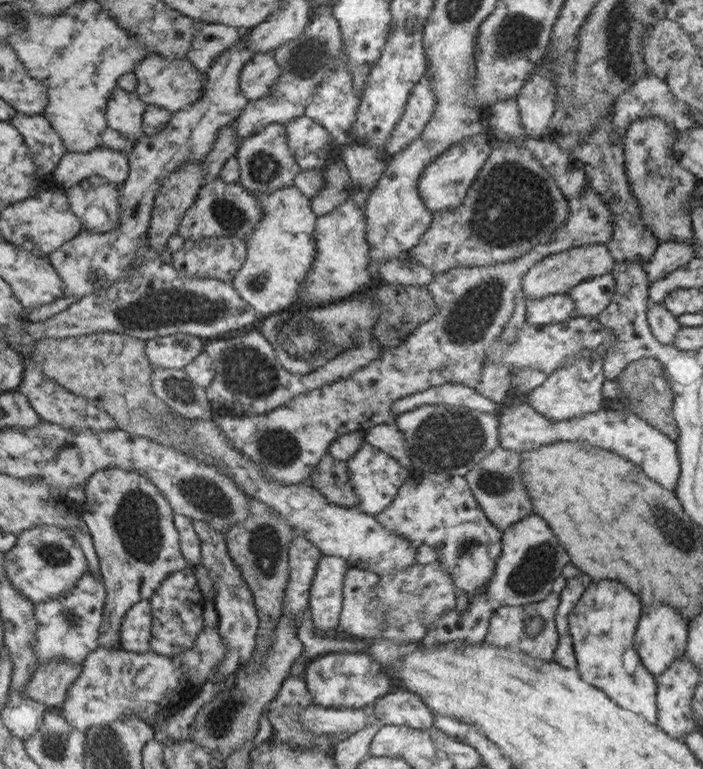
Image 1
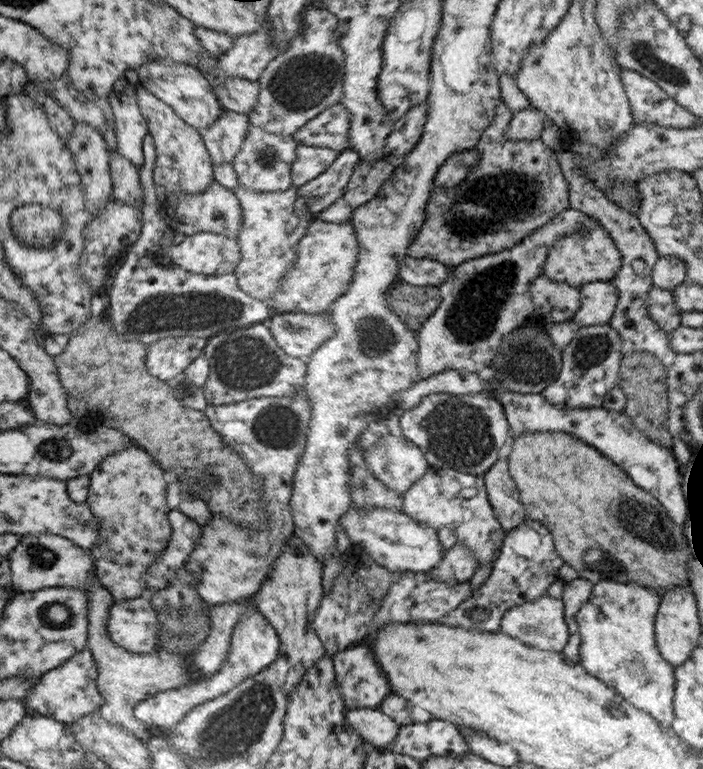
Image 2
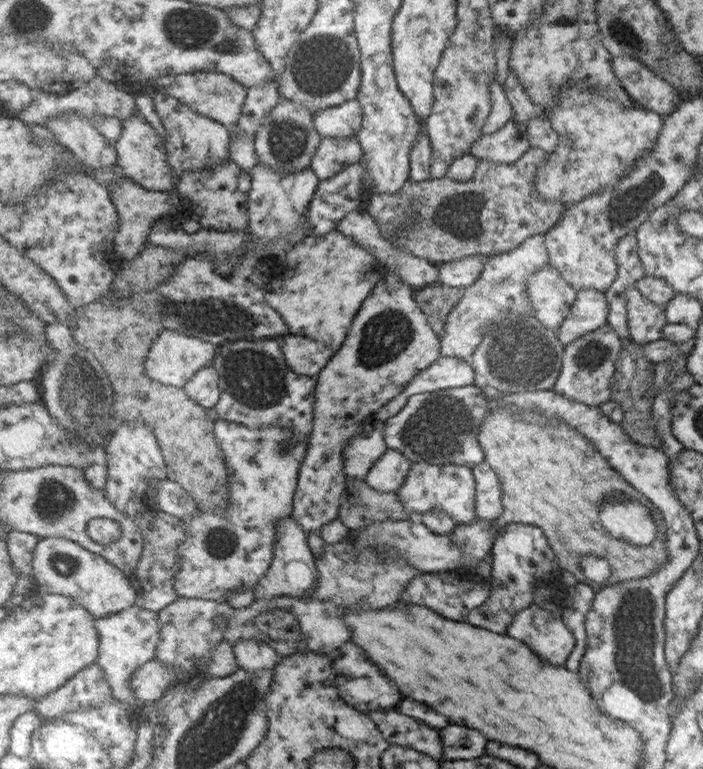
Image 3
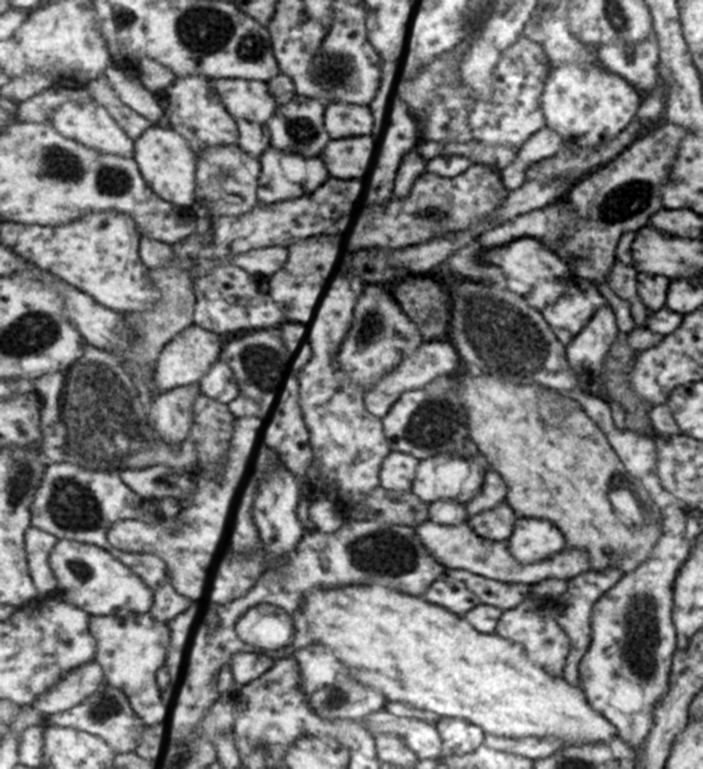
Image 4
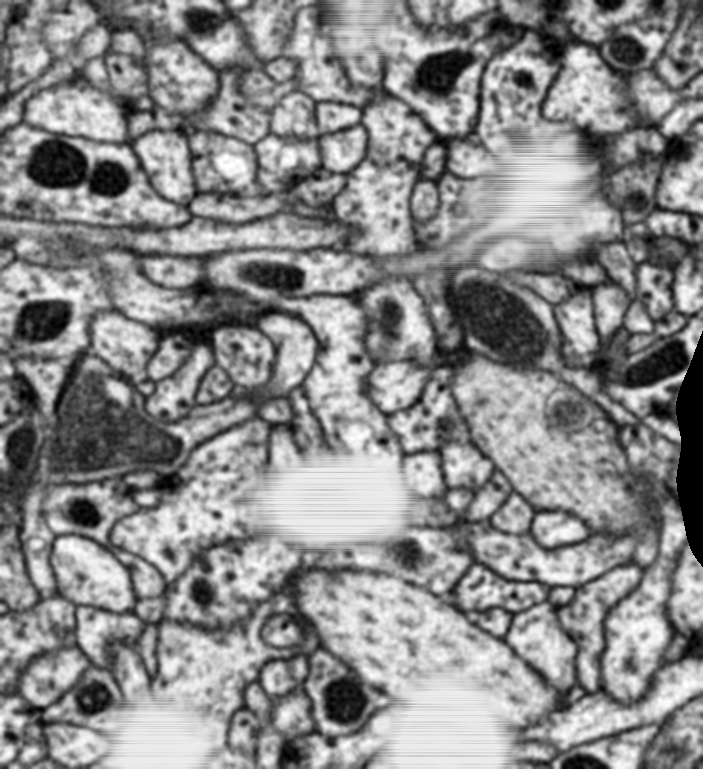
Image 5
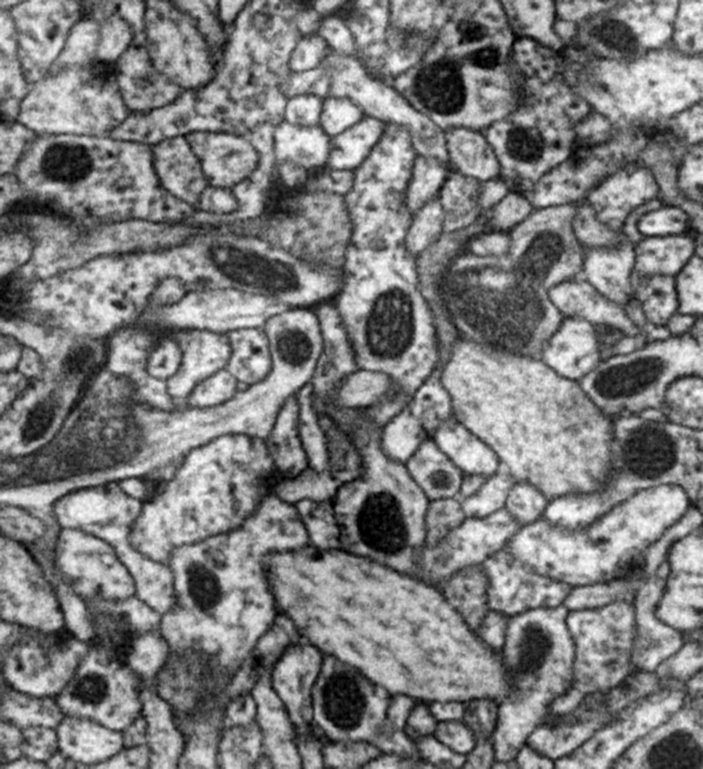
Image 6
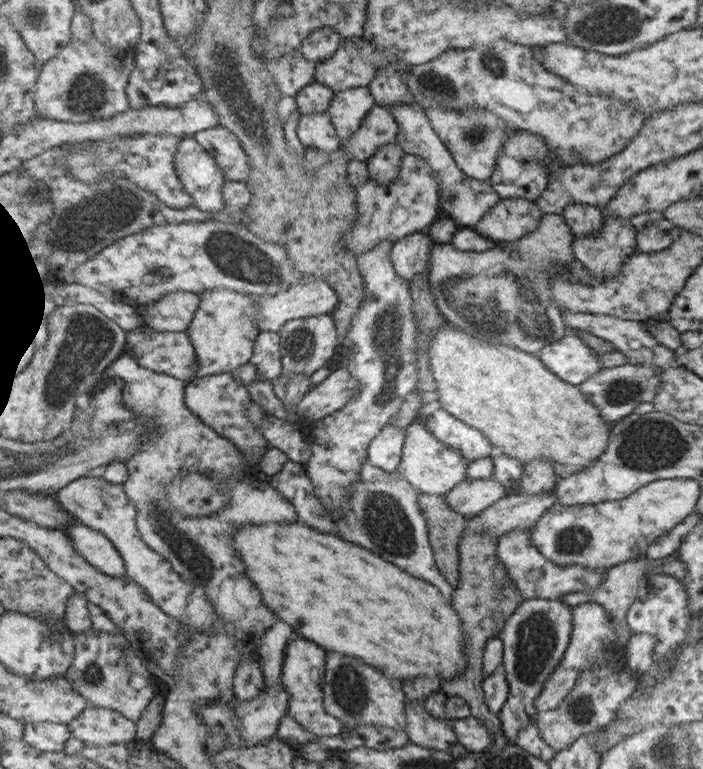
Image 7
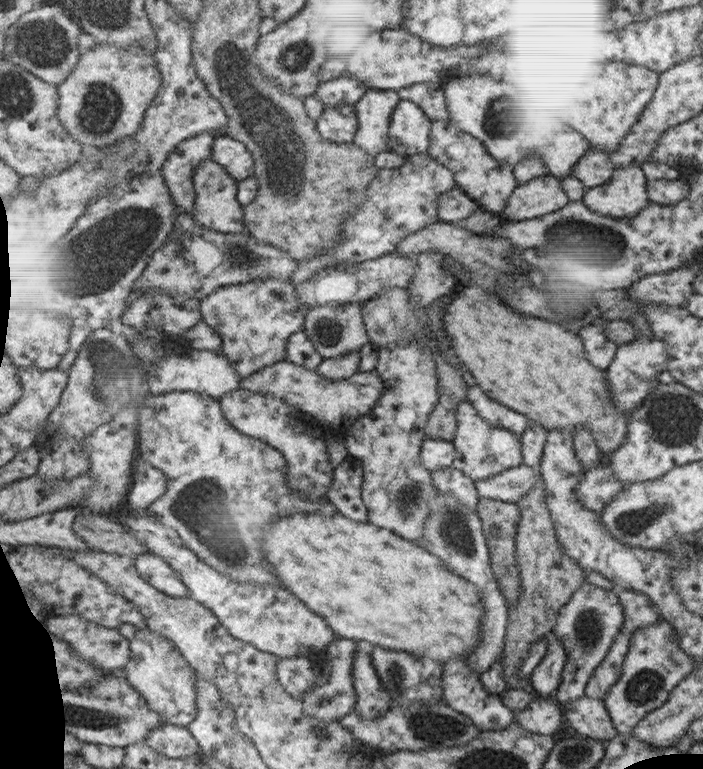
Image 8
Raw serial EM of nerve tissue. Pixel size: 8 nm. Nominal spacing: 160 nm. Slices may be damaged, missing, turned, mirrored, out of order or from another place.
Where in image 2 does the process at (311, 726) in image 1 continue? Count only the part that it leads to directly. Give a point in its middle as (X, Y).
(375, 726)

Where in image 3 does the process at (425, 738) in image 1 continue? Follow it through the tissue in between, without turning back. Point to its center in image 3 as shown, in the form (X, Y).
(460, 743)

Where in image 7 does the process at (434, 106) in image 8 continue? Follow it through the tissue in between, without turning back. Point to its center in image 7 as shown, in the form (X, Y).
(387, 89)

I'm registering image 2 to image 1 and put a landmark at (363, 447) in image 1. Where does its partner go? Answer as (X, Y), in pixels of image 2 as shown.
(366, 432)

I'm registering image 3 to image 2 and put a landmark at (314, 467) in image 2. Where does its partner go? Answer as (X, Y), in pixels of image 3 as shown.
(308, 482)

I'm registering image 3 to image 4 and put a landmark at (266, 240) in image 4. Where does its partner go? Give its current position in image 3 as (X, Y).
(260, 247)

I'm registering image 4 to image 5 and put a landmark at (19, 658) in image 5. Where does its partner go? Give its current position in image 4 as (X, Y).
(27, 660)

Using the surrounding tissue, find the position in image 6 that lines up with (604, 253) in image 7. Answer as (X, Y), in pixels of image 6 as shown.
(603, 237)

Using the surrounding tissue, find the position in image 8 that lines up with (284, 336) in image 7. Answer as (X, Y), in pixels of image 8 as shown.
(304, 334)

